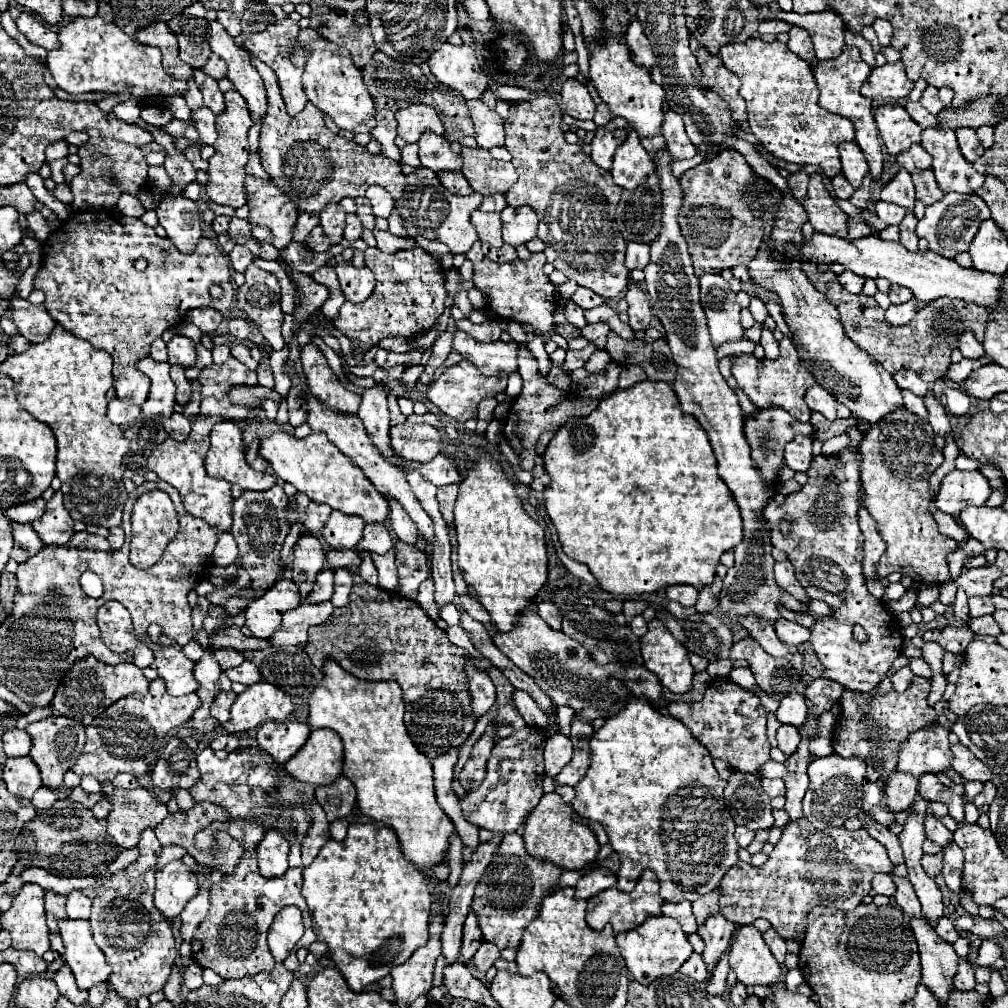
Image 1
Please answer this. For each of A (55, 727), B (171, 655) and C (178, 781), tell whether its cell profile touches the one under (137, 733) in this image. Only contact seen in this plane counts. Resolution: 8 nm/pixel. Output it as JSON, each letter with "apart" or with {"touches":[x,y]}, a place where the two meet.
{"A":{"touches":[82,748]},"B":{"touches":[169,693]},"C":{"touches":[159,754]}}

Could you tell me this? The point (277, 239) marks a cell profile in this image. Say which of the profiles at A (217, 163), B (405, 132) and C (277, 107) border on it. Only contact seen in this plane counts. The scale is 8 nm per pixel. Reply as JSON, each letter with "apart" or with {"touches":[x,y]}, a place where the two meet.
{"A":{"touches":[243,191]},"B":"apart","C":{"touches":[285,193]}}

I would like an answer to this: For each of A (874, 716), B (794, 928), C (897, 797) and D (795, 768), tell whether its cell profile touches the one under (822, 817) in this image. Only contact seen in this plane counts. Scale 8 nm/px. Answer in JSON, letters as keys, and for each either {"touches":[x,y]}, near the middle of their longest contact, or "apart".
{"A":{"touches":[865,772]},"B":{"touches":[818,828]},"C":"apart","D":{"touches":[807,787]}}

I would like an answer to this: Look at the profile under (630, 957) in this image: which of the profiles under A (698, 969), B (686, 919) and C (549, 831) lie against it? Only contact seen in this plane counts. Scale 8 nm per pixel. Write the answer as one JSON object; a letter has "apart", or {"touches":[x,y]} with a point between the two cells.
{"A":{"touches":[685,961]},"B":{"touches":[676,921]},"C":"apart"}

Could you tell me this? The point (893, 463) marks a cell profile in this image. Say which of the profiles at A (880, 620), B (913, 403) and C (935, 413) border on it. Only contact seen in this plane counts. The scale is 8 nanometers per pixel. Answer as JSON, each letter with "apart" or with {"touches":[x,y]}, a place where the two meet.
{"A":{"touches":[859,473]},"B":{"touches":[915,414]},"C":{"touches":[932,427]}}

